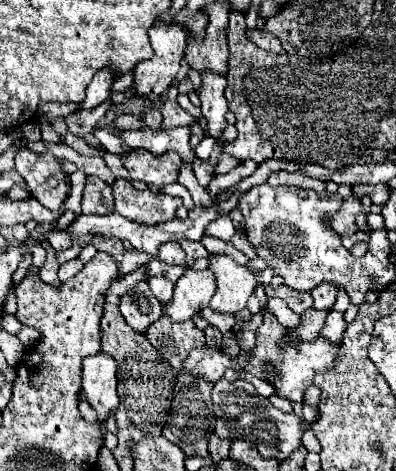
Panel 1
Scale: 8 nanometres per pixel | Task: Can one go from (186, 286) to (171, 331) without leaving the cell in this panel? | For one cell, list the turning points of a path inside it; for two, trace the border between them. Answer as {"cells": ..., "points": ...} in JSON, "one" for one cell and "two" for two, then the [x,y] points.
{"cells":"two","points":[[163,315],[168,316],[168,318],[170,320],[173,320],[174,322],[185,322],[186,320],[192,320]]}

